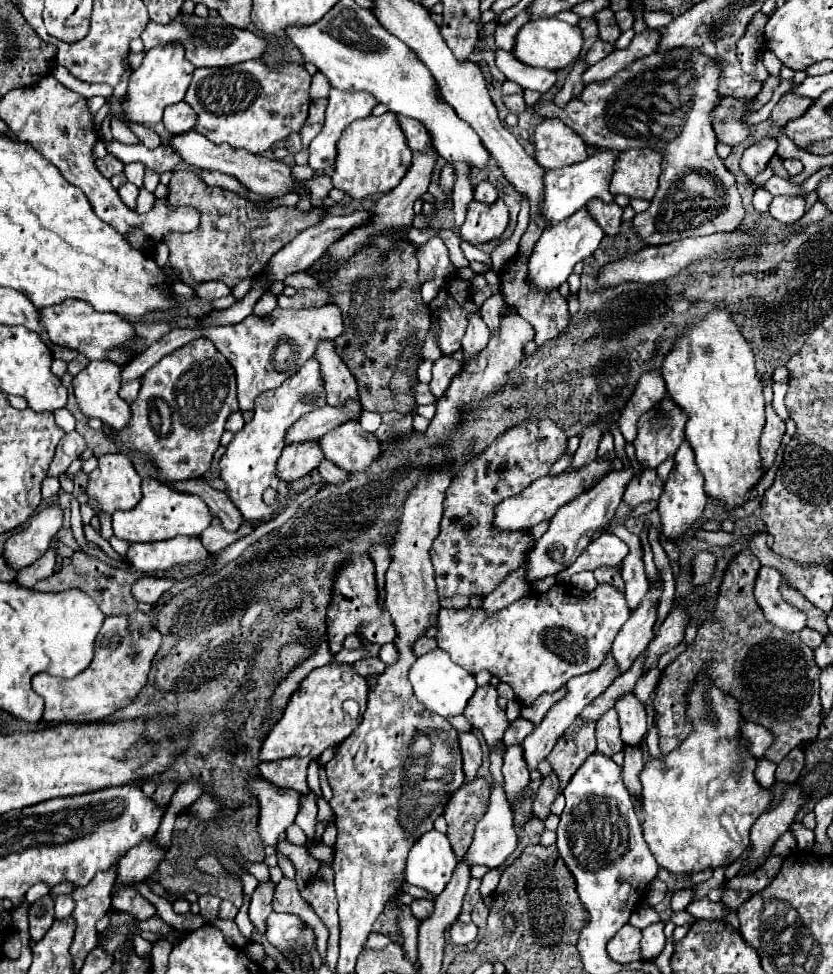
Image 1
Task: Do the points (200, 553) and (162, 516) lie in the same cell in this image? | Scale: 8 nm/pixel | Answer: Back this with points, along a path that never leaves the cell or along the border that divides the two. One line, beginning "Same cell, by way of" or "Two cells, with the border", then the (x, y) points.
Two cells, with the border (130, 544), (147, 542), (153, 543), (163, 540), (170, 540), (171, 538), (176, 538), (179, 536), (199, 537)

